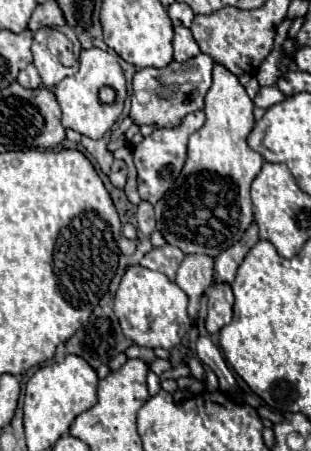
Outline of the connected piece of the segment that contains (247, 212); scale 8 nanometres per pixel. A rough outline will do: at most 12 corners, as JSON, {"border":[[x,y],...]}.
{"border":[[213,68],[207,122],[155,204],[157,230],[217,258],[253,222],[253,102]]}

